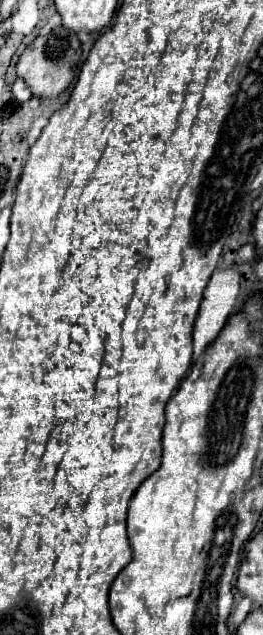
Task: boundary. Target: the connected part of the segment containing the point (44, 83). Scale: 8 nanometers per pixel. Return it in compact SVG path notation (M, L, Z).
M57 28L45 36L37 36L19 56L17 78L21 78L39 100L53 100L61 96L75 78L75 68L81 58L81 44L77 34L65 28Z

